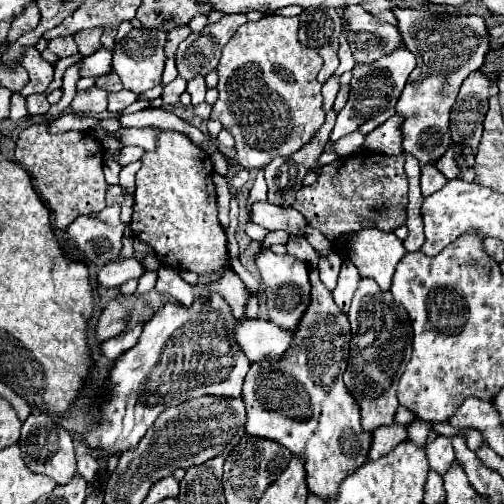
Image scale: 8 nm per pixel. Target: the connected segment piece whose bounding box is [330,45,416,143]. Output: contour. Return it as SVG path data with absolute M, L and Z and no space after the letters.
M402 45L398 51L392 51L390 55L378 59L378 63L372 63L370 67L362 65L362 67L354 67L354 77L350 81L350 97L348 97L348 103L344 105L344 109L338 113L338 119L336 119L336 125L330 133L330 143L338 141L340 137L356 131L360 125L364 125L366 121L374 119L376 115L380 115L382 111L388 111L396 105L404 85L406 85L406 79L408 75L412 73L412 69L416 67L416 61L414 61L414 55Z

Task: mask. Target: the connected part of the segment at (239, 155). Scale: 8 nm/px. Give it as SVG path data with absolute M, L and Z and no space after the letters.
M266 15L260 21L248 21L234 37L224 45L222 57L218 63L218 99L212 109L212 119L222 121L224 129L230 131L236 139L236 161L244 169L260 169L268 165L274 157L288 157L302 149L316 131L324 125L324 109L322 95L318 83L318 71L322 67L322 57L318 51L302 45L298 41L300 19L298 17L282 17L282 15Z

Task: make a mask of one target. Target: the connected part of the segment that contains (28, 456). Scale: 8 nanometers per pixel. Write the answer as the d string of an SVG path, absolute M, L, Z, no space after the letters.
M38 413L38 415L30 415L24 425L22 425L22 437L20 437L20 451L22 451L22 459L24 463L30 467L30 471L34 473L42 473L52 477L58 485L66 485L72 477L74 477L74 441L70 437L70 433L56 425L52 421L50 415L46 413Z

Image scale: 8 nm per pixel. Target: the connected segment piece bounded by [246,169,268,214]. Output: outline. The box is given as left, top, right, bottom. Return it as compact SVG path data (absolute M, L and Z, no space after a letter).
M261 169L255 179L254 186L250 190L249 198L247 200L246 208L248 214L252 212L252 205L256 202L263 202L267 200L268 187L264 178L264 170Z

